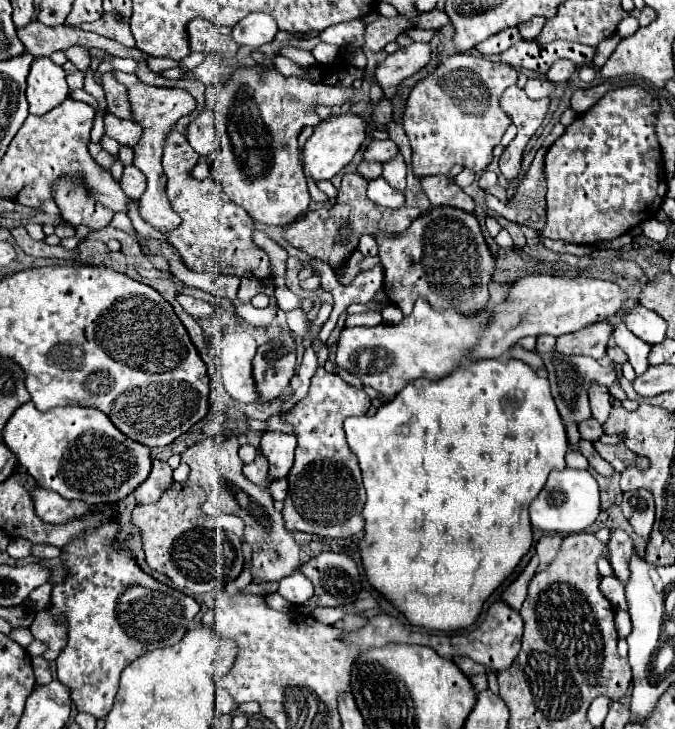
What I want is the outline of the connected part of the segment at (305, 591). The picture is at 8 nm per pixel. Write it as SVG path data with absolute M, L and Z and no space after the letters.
M293 573L293 575L287 575L279 581L277 593L293 605L301 605L301 603L307 603L311 599L313 583L303 573Z

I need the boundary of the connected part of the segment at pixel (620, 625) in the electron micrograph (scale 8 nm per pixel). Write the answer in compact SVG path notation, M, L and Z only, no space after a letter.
M619 609L615 615L615 623L617 623L617 633L619 637L627 637L631 631L631 621L629 621L629 613L625 609Z

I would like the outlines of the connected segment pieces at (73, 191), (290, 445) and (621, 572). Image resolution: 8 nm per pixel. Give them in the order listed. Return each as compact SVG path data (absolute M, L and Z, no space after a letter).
M59 181L55 185L53 197L63 213L63 221L71 223L71 225L87 225L93 231L103 229L111 217L113 211L97 205L93 199L87 199L87 195L83 195L85 191L79 191L79 185L71 183L71 181Z
M267 431L261 437L261 453L269 461L269 479L287 477L293 465L293 451L297 447L297 437L293 433Z
M615 529L611 531L611 539L607 543L607 549L609 549L609 563L615 571L615 577L625 583L627 577L629 577L629 569L627 569L627 563L629 563L629 557L633 553L633 543L629 539L629 535L621 529Z

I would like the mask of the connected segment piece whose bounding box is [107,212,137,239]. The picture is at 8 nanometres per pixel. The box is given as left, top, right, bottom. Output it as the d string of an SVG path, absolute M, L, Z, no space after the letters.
M115 213L111 223L107 225L107 228L115 228L122 230L137 239L137 233L133 229L131 221L125 213Z

